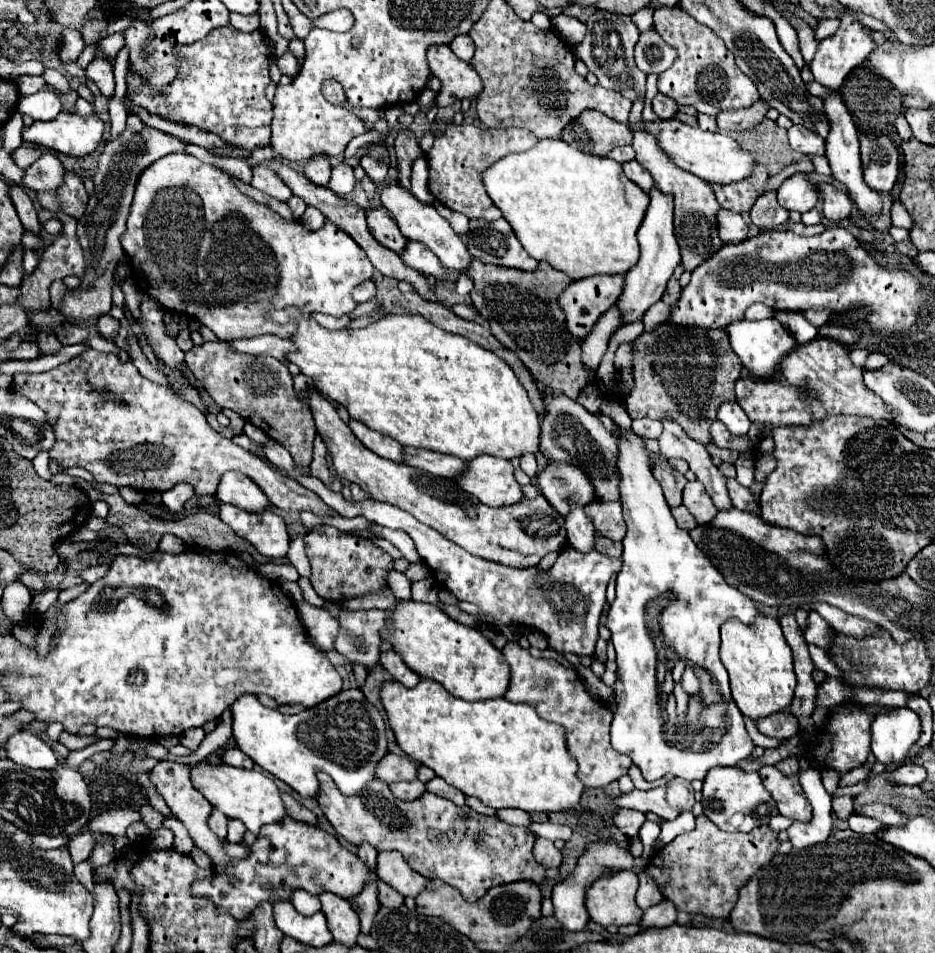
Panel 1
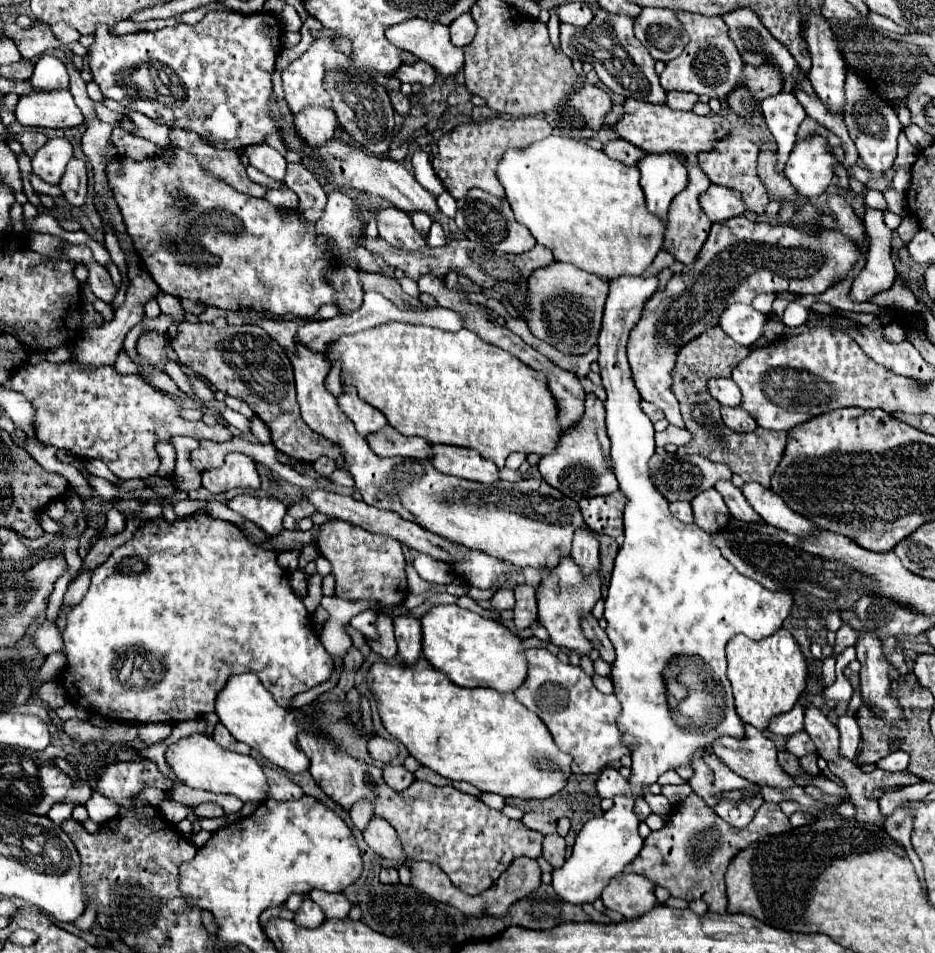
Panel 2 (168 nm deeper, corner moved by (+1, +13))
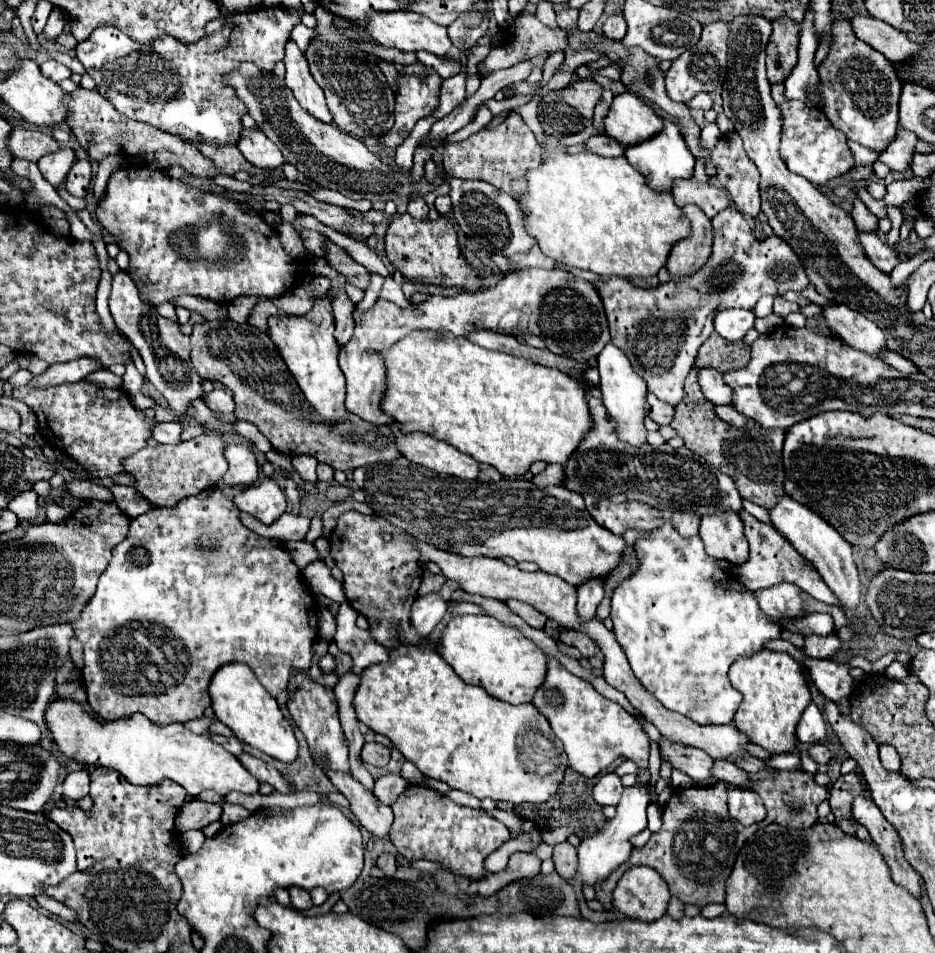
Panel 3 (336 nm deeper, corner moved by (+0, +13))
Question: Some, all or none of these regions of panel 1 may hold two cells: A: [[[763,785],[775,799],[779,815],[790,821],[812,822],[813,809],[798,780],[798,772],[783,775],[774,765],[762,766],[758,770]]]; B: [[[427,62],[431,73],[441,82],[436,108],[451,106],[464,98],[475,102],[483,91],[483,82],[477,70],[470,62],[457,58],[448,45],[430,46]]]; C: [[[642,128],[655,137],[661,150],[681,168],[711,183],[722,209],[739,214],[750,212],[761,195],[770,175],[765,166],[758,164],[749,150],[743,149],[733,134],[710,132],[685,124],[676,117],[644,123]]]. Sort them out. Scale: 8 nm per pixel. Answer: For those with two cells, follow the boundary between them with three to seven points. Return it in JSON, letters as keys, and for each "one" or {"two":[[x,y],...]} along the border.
{"A":"one","B":"one","C":{"two":[[756,163],[749,177],[726,184],[711,183]]}}

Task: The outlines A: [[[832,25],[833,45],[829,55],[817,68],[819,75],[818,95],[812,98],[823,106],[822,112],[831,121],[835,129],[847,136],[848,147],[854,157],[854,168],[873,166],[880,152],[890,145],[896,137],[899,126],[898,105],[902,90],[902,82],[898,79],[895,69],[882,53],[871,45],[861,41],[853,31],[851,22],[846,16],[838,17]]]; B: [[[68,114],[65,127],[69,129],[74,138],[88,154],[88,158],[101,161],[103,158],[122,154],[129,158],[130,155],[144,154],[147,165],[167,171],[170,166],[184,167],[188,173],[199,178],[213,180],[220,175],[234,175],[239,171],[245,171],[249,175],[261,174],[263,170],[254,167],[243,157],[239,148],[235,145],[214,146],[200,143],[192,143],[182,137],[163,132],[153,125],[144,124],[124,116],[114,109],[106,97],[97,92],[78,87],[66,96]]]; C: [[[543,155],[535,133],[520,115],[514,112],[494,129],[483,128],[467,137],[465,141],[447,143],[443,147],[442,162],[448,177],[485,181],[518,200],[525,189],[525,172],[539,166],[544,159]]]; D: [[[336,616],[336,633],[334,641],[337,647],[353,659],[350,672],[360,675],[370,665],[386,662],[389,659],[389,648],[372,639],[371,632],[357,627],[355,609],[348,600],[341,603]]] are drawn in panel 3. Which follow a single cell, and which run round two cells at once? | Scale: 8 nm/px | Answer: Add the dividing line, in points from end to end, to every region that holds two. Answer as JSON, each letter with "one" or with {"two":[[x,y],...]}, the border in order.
{"A":{"two":[[848,140],[855,140],[879,152]]},"B":{"two":[[196,144],[195,147],[220,172]]},"C":"one","D":"one"}

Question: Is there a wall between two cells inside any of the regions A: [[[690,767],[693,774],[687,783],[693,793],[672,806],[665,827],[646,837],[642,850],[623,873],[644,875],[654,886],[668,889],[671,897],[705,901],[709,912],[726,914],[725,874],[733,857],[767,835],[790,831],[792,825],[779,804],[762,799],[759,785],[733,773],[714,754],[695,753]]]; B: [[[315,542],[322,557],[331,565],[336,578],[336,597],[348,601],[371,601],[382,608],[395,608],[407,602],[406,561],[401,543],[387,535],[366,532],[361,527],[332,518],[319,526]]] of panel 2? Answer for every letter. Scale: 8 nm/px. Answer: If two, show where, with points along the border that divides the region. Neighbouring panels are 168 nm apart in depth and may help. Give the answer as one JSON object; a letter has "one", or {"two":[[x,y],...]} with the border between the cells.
{"A":{"two":[[693,793],[695,792],[727,822],[737,827],[748,824],[757,809],[765,802]]},"B":"one"}

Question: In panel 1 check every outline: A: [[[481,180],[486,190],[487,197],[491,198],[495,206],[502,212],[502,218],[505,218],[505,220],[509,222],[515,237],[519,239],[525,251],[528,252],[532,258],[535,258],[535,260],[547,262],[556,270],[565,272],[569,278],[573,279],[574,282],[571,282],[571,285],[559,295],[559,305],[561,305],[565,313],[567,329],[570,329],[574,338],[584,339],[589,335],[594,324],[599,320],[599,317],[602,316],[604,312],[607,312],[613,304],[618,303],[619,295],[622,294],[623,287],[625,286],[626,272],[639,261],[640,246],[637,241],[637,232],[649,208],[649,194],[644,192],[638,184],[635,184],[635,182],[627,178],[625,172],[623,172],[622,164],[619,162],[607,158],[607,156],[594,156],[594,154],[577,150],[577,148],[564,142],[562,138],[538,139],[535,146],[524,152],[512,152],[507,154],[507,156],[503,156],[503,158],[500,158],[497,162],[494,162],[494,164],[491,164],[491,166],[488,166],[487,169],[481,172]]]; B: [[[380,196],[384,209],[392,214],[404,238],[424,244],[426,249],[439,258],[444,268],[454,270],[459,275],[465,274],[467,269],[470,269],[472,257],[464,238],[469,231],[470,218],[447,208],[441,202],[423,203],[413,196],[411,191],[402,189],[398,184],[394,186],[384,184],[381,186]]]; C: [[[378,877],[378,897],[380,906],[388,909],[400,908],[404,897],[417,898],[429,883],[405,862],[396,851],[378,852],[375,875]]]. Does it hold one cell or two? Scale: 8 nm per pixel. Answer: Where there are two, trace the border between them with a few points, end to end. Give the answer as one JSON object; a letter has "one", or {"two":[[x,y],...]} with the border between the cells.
{"A":{"two":[[625,273],[602,273],[573,280]]},"B":{"two":[[432,204],[447,221],[463,237]]},"C":{"two":[[378,880],[381,879],[404,896]]}}

